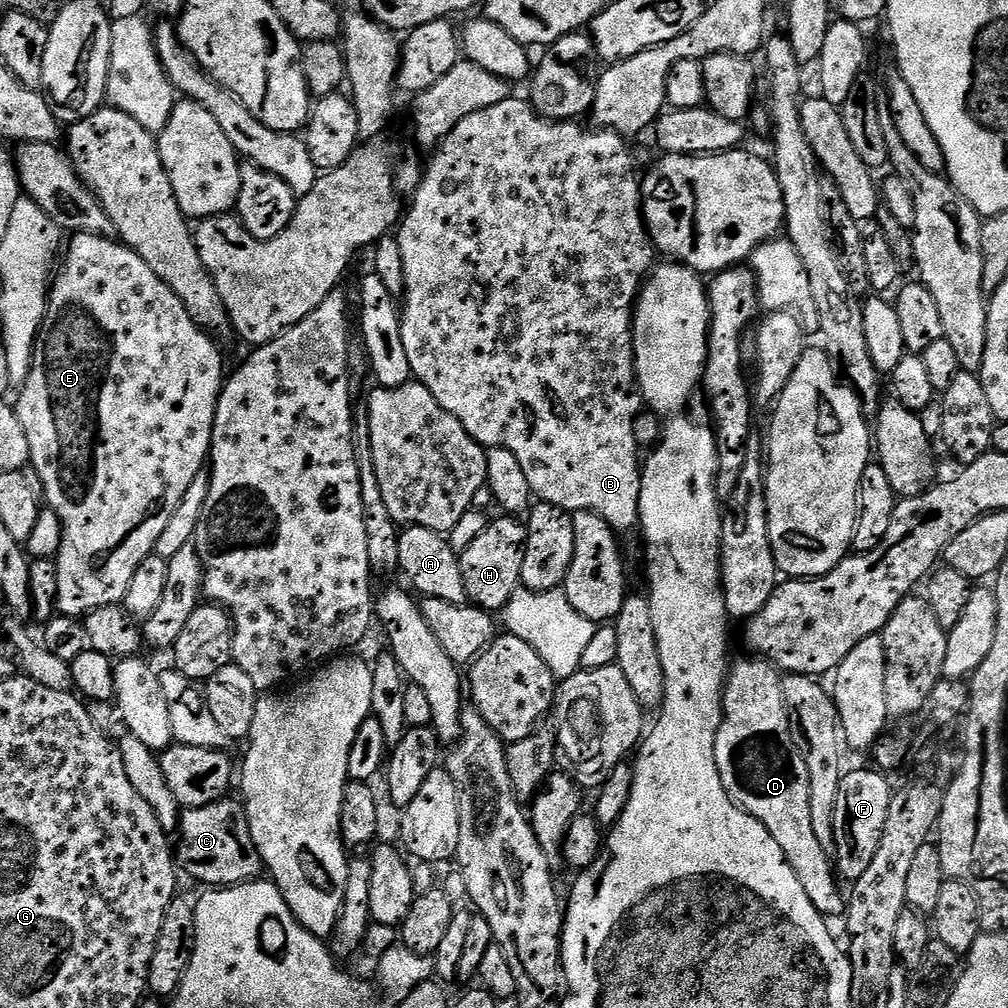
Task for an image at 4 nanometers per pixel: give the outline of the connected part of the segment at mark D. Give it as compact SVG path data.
M748 659L752 660L740 660L737 664L735 661L729 667L724 682L724 717L718 726L718 738L714 742L722 786L726 786L735 804L740 805L755 820L762 822L766 830L770 830L770 838L774 838L774 842L782 846L786 862L790 862L794 874L798 874L802 890L810 894L810 902L814 902L816 909L826 918L843 917L846 912L846 896L843 891L840 893L841 881L838 879L833 857L822 850L822 842L818 842L818 837L814 834L813 819L810 818L810 774L806 774L806 762L802 762L802 754L790 730L790 718L786 702L782 698L781 673L776 665L766 659Z

